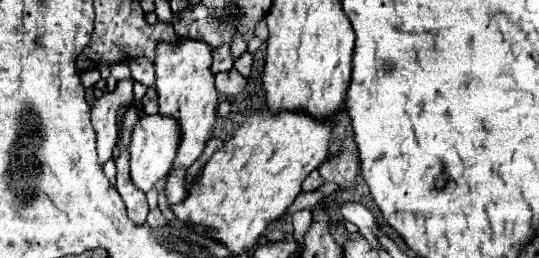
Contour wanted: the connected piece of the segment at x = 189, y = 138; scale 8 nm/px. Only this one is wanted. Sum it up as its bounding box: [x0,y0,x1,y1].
[156,39,218,207]

